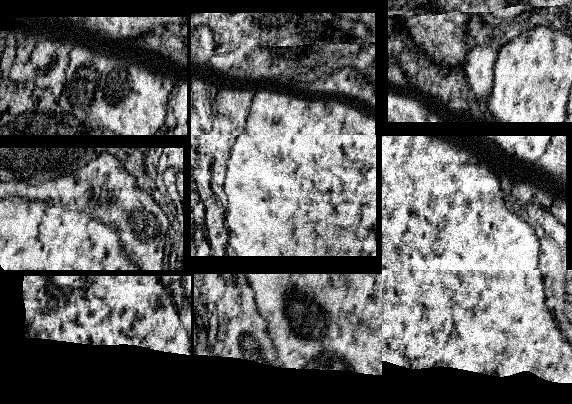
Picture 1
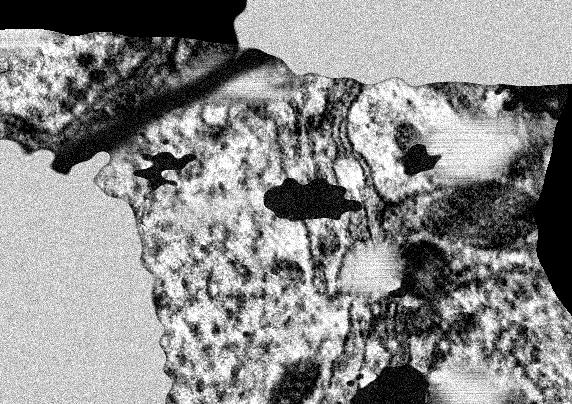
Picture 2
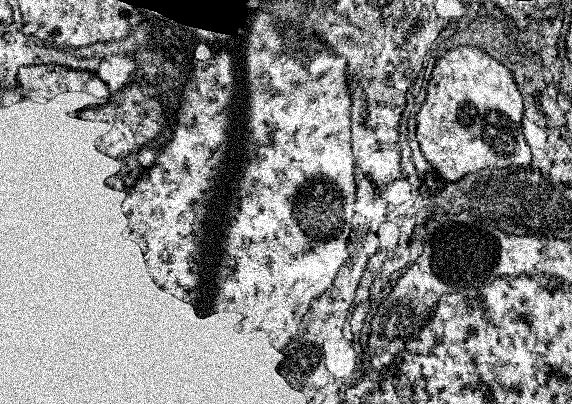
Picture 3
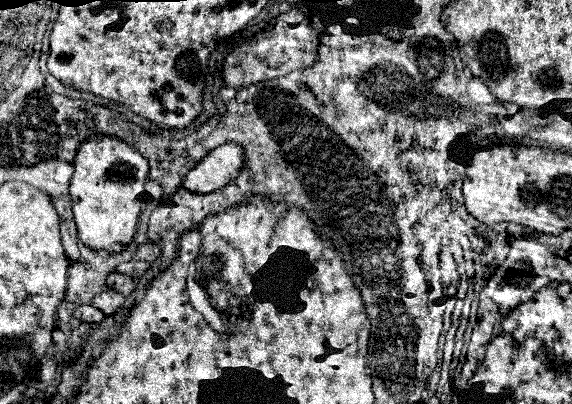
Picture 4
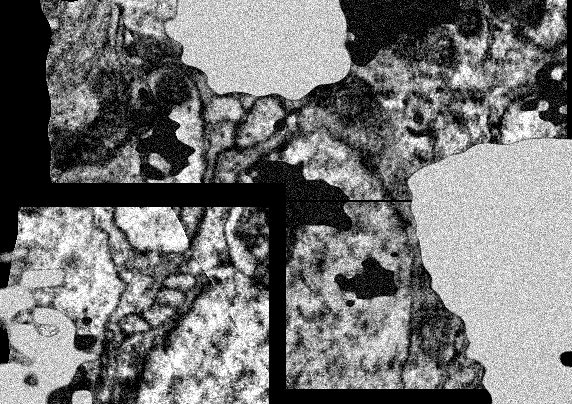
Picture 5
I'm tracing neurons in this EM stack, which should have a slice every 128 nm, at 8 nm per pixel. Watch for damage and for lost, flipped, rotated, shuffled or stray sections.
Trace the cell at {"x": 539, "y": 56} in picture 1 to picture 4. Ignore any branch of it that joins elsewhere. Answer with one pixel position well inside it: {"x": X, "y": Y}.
{"x": 107, "y": 189}

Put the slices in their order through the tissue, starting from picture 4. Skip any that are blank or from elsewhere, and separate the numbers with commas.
4, 5, 1, 2, 3

